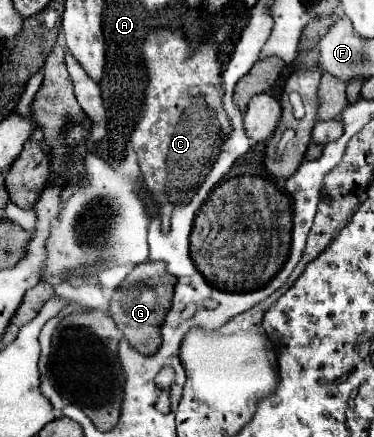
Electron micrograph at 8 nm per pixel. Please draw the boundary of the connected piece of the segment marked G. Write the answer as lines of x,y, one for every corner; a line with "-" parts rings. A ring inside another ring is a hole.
146,261
132,269
132,273
122,281
122,285
116,291
116,297
110,303
112,319
116,319
120,331
124,331
124,337
142,355
156,353
162,343
160,327
164,323
164,317
166,317
170,305
172,305
176,281
178,279
166,271
164,261
156,261
156,263
-
124,287
126,287
126,293
124,293

